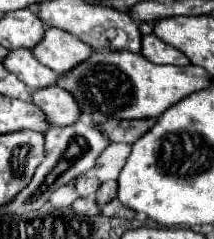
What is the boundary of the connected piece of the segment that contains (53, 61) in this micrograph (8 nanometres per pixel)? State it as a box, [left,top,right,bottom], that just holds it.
[31,27,93,75]

